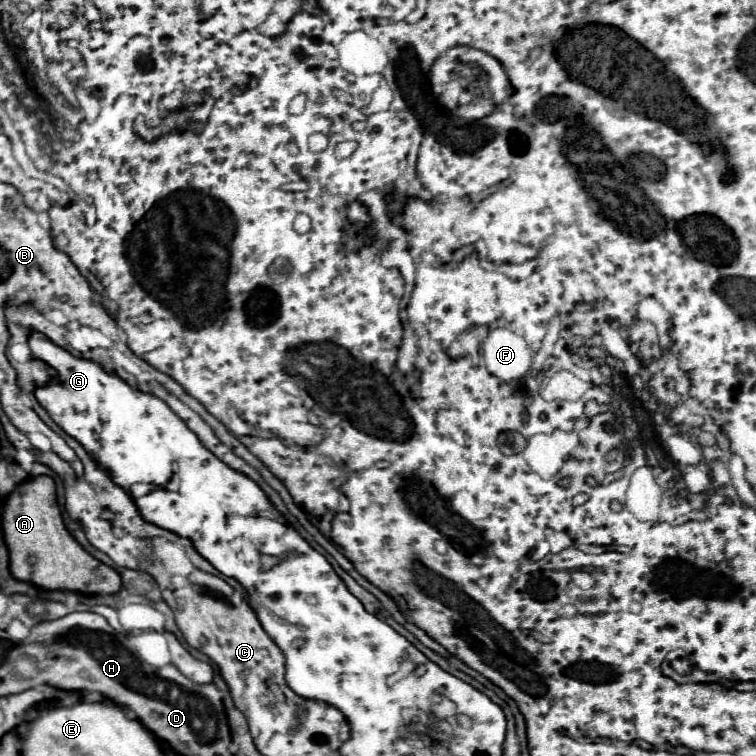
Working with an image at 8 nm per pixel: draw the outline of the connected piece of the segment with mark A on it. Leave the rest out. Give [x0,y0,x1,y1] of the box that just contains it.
[2,476,122,594]

